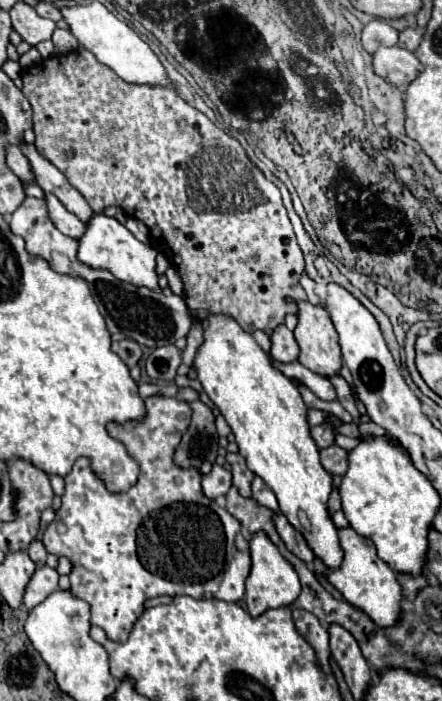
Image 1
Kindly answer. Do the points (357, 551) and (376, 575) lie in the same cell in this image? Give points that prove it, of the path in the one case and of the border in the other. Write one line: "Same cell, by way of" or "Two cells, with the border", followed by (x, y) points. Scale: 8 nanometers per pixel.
Same cell, by way of (363, 565)

